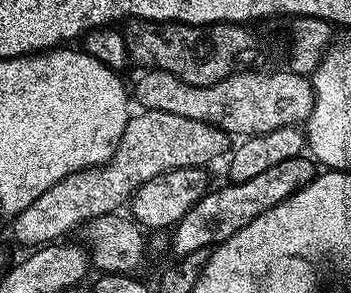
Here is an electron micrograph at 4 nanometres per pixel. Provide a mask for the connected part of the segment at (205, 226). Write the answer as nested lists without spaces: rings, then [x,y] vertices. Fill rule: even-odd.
[[[304,155],[291,158],[287,162],[279,162],[279,166],[271,166],[271,170],[263,170],[255,178],[247,178],[247,182],[226,183],[226,188],[214,187],[205,195],[172,229],[174,257],[191,254],[191,250],[209,248],[222,244],[231,234],[243,230],[247,222],[259,218],[267,210],[279,206],[289,196],[294,196],[301,188],[306,188],[313,181],[315,164]]]

